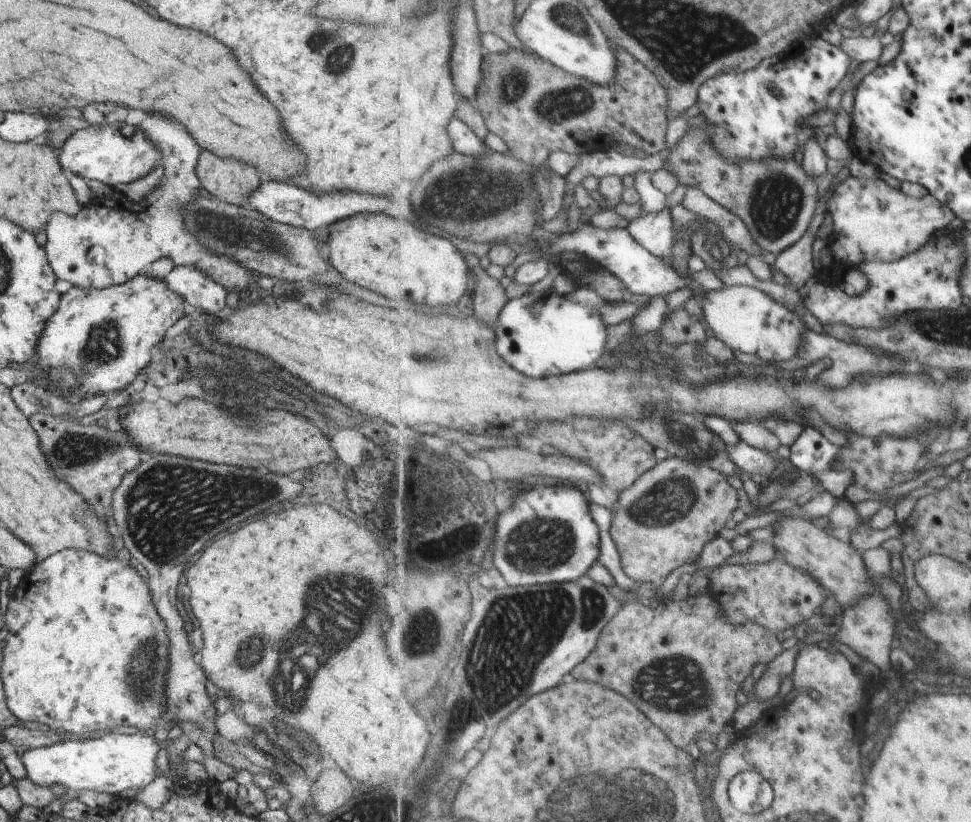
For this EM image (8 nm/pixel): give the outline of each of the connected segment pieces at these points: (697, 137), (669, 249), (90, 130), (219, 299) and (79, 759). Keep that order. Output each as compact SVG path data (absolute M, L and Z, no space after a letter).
M706 127L686 130L670 149L664 166L675 175L677 184L699 188L705 196L739 216L749 227L755 242L767 252L779 253L799 242L809 230L817 206L817 182L796 160L746 161L732 165L721 157L706 137Z
M669 210L650 212L633 219L626 225L629 232L646 249L661 258L672 268L673 246L675 246L674 226Z
M119 123L87 125L85 128L76 130L67 138L62 147L58 150L58 163L63 172L71 171L73 174L89 178L91 180L99 180L99 184L127 184L133 182L137 178L145 176L147 172L151 172L157 165L161 165L162 154L156 149L156 146L144 135L137 126L134 128L131 137L123 136L119 133Z
M174 265L163 280L172 291L201 311L213 316L225 311L226 290L194 267Z
M115 730L29 749L20 759L25 769L25 778L39 786L53 788L54 784L61 784L67 788L65 793L96 790L112 795L133 788L141 790L149 785L157 774L155 756L159 749L161 740L153 737L153 734L139 730Z

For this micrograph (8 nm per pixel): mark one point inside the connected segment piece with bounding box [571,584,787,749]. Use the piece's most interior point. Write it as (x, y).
(682, 663)

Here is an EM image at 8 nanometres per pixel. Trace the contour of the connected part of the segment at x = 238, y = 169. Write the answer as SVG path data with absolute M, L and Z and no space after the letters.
M205 149L200 150L194 171L203 190L207 190L217 200L238 207L248 207L248 196L260 187L255 170L251 170L249 166L241 165L240 162L215 156Z

